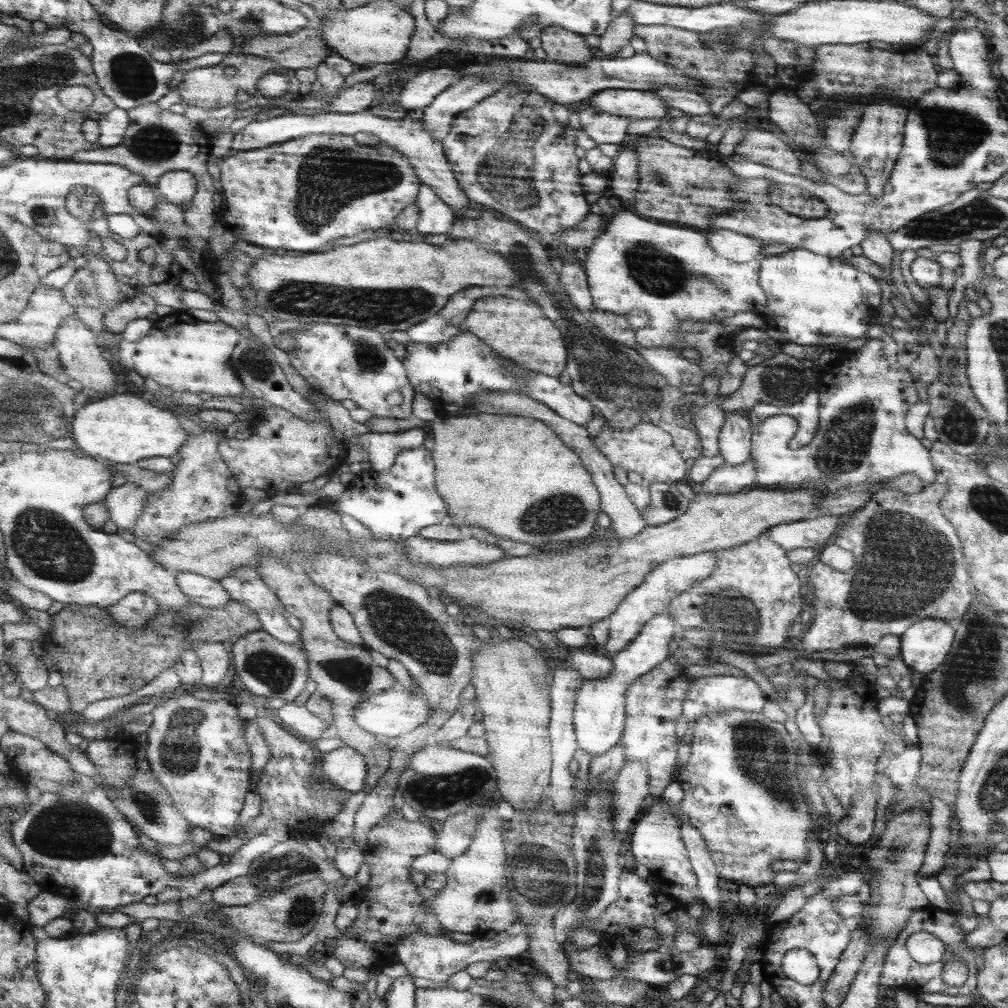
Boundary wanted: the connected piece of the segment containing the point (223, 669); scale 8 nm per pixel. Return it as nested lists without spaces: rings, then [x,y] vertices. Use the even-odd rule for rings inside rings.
[[[198,642],[192,648],[199,656],[202,664],[203,684],[207,686],[222,686],[225,676],[231,666],[231,654],[221,642]]]

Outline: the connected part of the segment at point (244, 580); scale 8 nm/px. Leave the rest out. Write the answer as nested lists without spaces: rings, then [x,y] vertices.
[[[255,567],[236,568],[227,578],[219,581],[229,591],[233,601],[246,604],[253,612],[286,610],[278,594],[273,592]]]

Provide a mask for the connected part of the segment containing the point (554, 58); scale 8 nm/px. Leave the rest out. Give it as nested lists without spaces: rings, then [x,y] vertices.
[[[549,26],[541,28],[538,37],[547,61],[579,66],[592,58],[583,35]]]

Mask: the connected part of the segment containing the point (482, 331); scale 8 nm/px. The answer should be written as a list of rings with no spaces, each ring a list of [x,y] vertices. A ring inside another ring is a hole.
[[[481,298],[471,308],[471,314],[465,322],[465,329],[473,336],[479,336],[491,350],[509,359],[532,373],[557,377],[563,372],[566,363],[565,343],[551,320],[543,318],[543,312],[531,304],[531,300],[513,300],[513,298]]]

